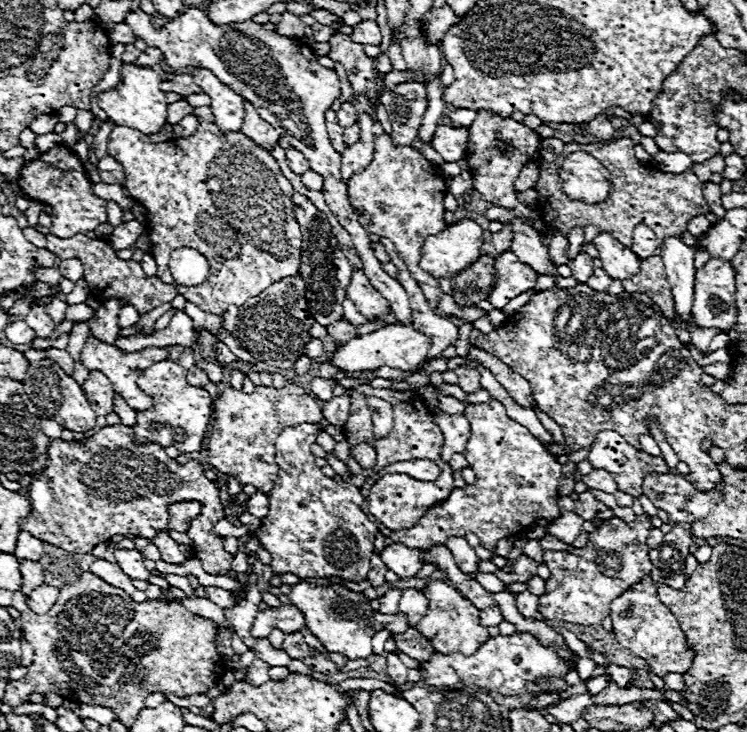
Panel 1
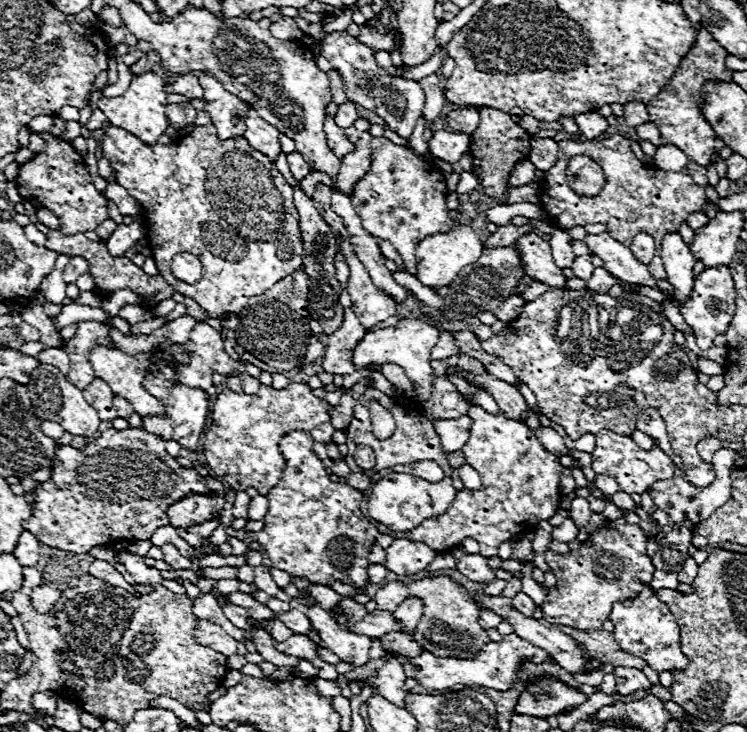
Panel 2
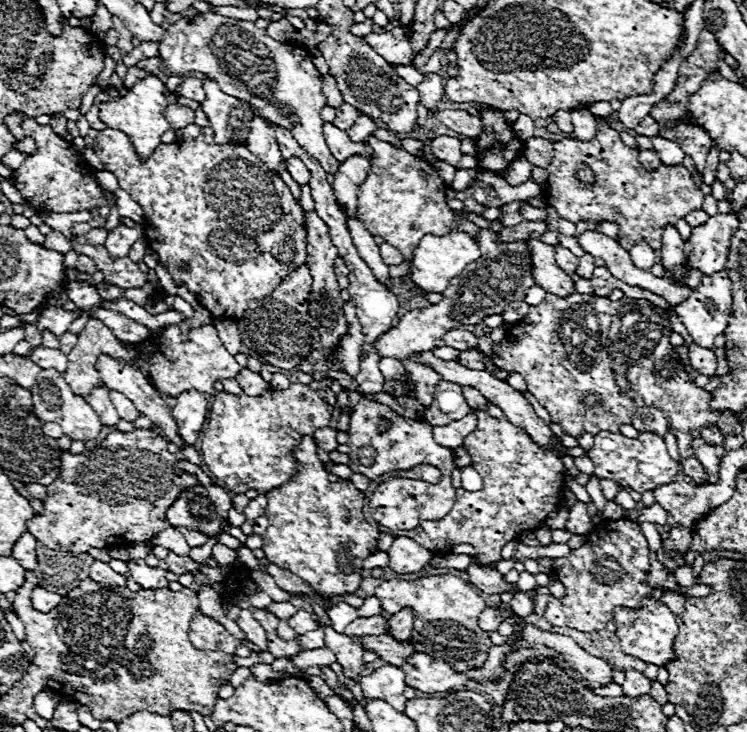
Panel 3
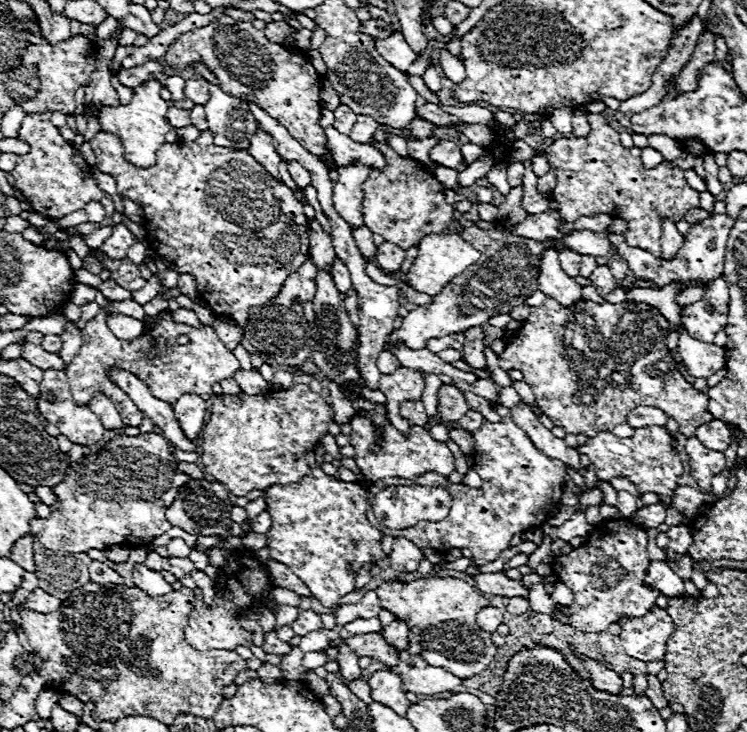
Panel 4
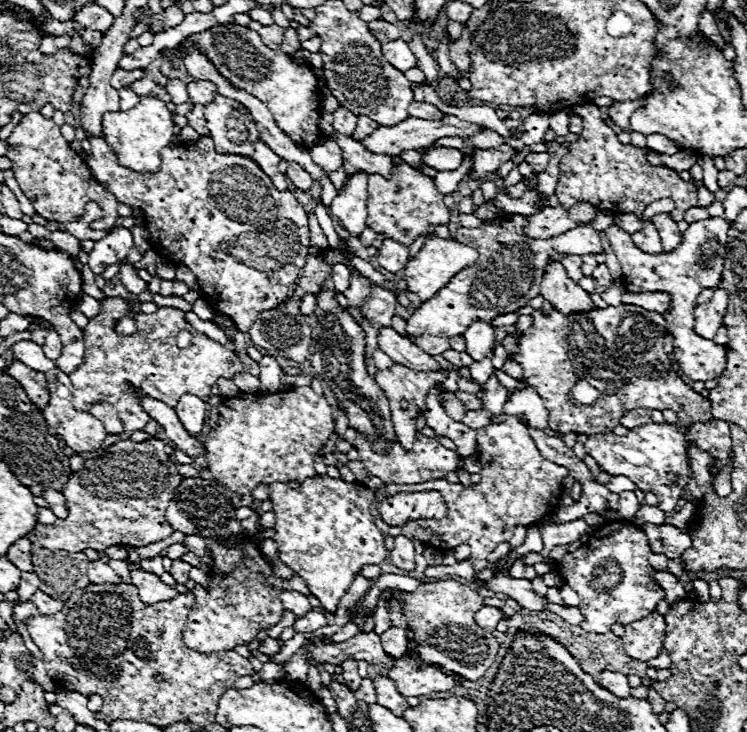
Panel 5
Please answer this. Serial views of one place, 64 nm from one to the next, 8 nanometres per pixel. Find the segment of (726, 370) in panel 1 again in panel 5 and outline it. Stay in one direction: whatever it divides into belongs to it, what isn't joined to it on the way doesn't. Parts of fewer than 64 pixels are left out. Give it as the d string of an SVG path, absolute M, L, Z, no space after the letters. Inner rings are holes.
M708 218L708 220L700 220L700 222L692 222L690 228L682 234L682 244L670 252L670 254L648 254L648 252L642 252L640 248L634 246L632 238L628 232L620 230L618 226L610 226L606 230L606 238L614 250L614 254L618 256L620 260L620 266L622 266L622 272L624 272L624 288L626 292L670 292L672 294L672 312L670 314L664 314L666 322L668 322L668 332L674 336L674 356L676 356L676 362L678 366L682 368L682 372L690 378L690 380L712 380L712 378L718 378L724 368L726 368L726 348L724 346L718 346L710 340L704 340L702 336L698 336L692 326L694 326L694 306L696 306L696 296L700 294L700 290L704 288L714 288L720 284L722 280L722 268L724 268L724 252L726 252L726 240L728 240L728 228L730 228L730 222L724 220L724 218Z

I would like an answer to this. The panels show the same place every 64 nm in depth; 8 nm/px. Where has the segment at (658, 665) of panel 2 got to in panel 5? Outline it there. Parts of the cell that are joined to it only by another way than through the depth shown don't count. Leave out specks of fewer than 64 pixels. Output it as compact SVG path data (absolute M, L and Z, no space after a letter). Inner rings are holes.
M652 612L652 616L636 620L636 624L624 626L622 634L624 654L648 662L660 654L664 636L666 636L666 618L660 612Z

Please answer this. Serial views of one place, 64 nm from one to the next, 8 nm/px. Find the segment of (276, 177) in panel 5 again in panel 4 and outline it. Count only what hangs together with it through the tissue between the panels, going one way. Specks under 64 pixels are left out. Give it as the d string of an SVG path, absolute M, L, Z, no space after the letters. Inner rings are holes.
M258 124L256 134L254 134L252 140L250 140L250 148L248 148L248 150L250 150L250 154L252 154L260 164L264 164L264 168L266 168L274 178L280 180L278 166L280 166L282 158L280 158L280 154L276 152L276 146L272 144L272 136L268 136L268 132L264 132L264 130L260 128L260 124Z

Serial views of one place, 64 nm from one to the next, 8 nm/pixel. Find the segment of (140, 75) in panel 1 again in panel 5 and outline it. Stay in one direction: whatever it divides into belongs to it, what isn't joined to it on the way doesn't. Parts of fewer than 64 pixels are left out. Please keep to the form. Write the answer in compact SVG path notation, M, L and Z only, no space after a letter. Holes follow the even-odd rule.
M140 96L140 102L130 110L106 112L102 128L108 144L112 144L114 152L118 154L120 164L136 172L158 172L160 150L172 142L170 138L174 134L170 110L166 108L166 102L162 102L158 96Z

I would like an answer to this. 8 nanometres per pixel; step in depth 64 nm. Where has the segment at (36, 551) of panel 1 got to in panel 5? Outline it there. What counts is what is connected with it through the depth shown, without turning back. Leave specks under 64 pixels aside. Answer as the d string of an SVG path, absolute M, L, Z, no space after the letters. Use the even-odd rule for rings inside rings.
M24 536L20 540L16 540L16 544L12 544L12 548L8 548L6 558L12 560L12 564L16 564L16 568L20 568L22 572L32 572L32 542Z

